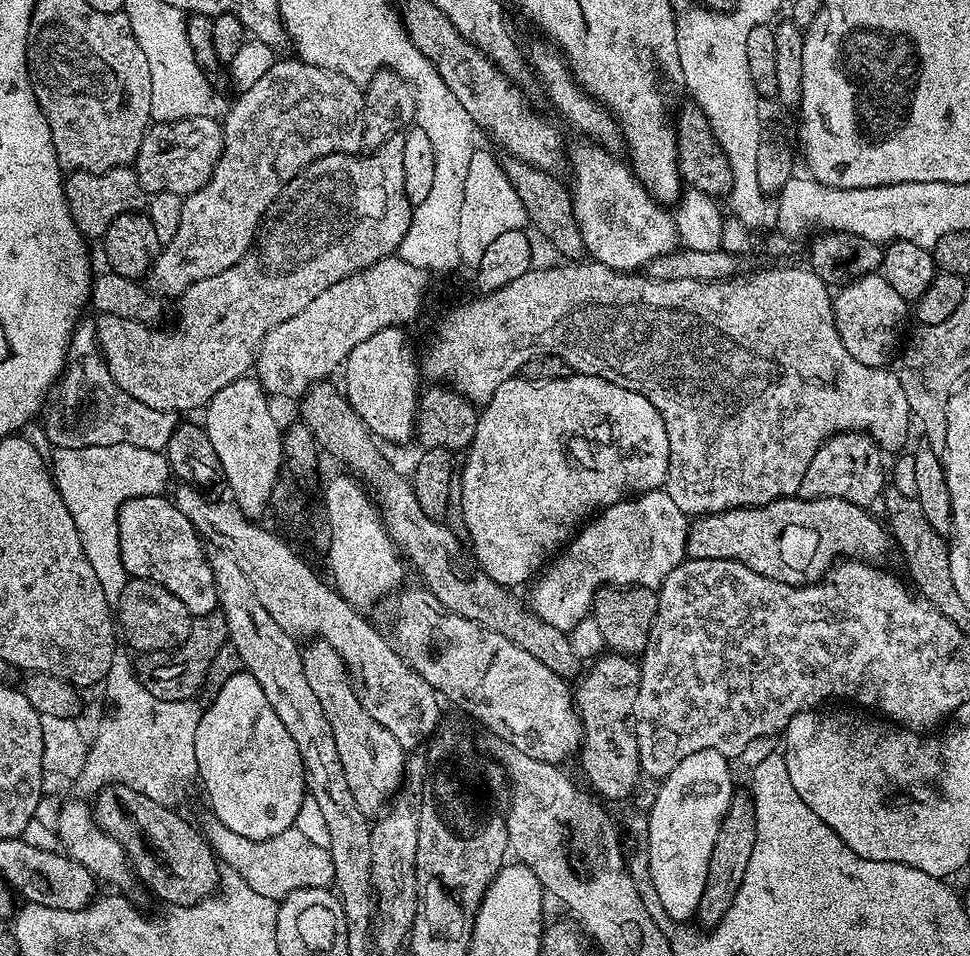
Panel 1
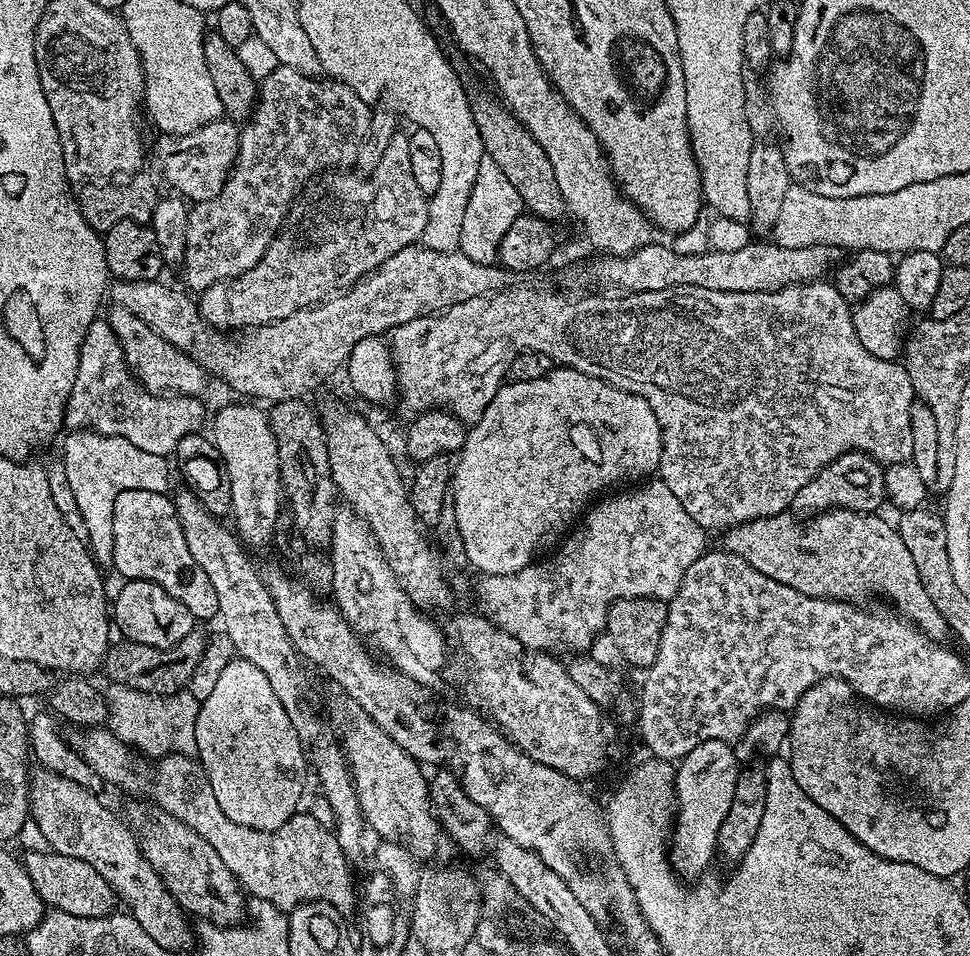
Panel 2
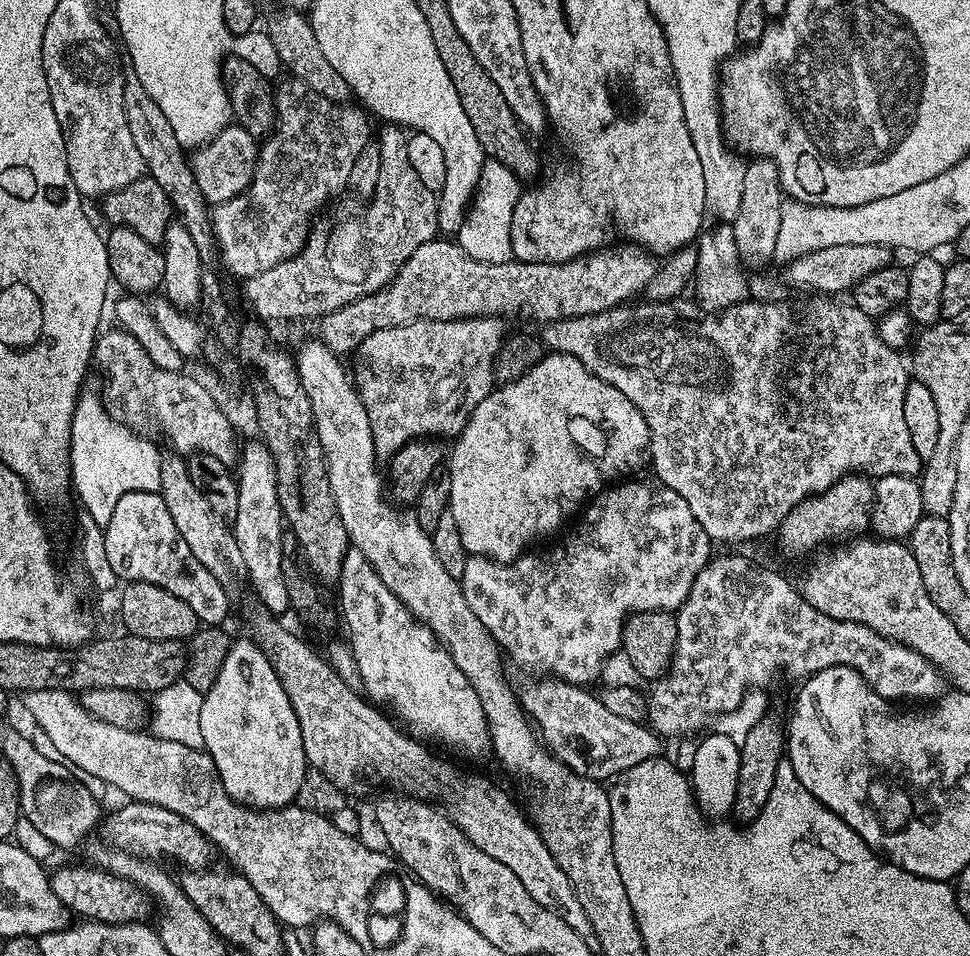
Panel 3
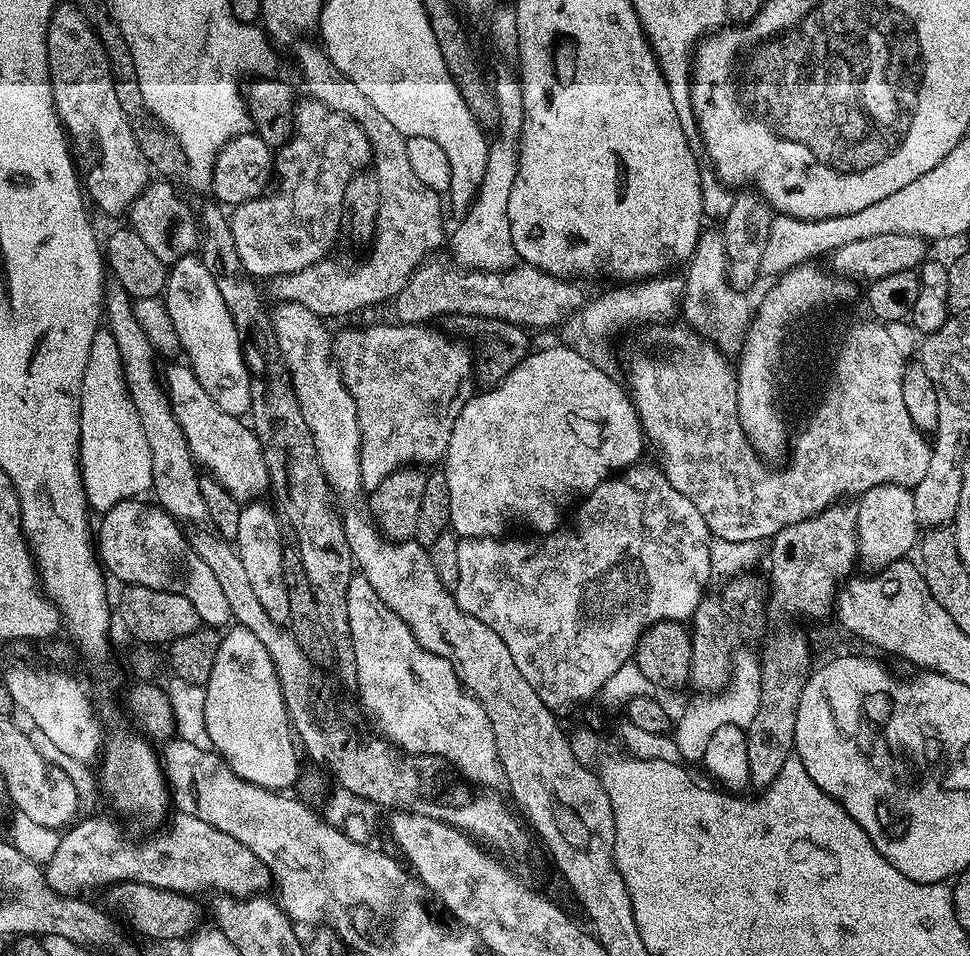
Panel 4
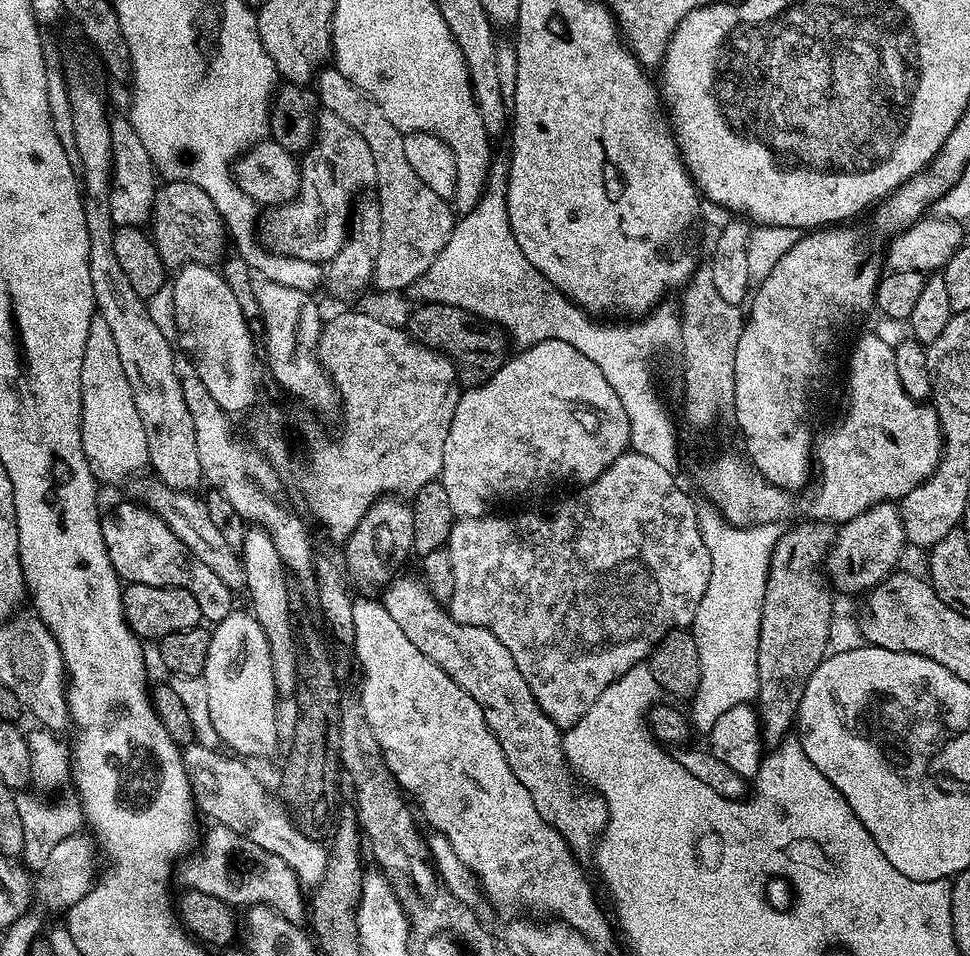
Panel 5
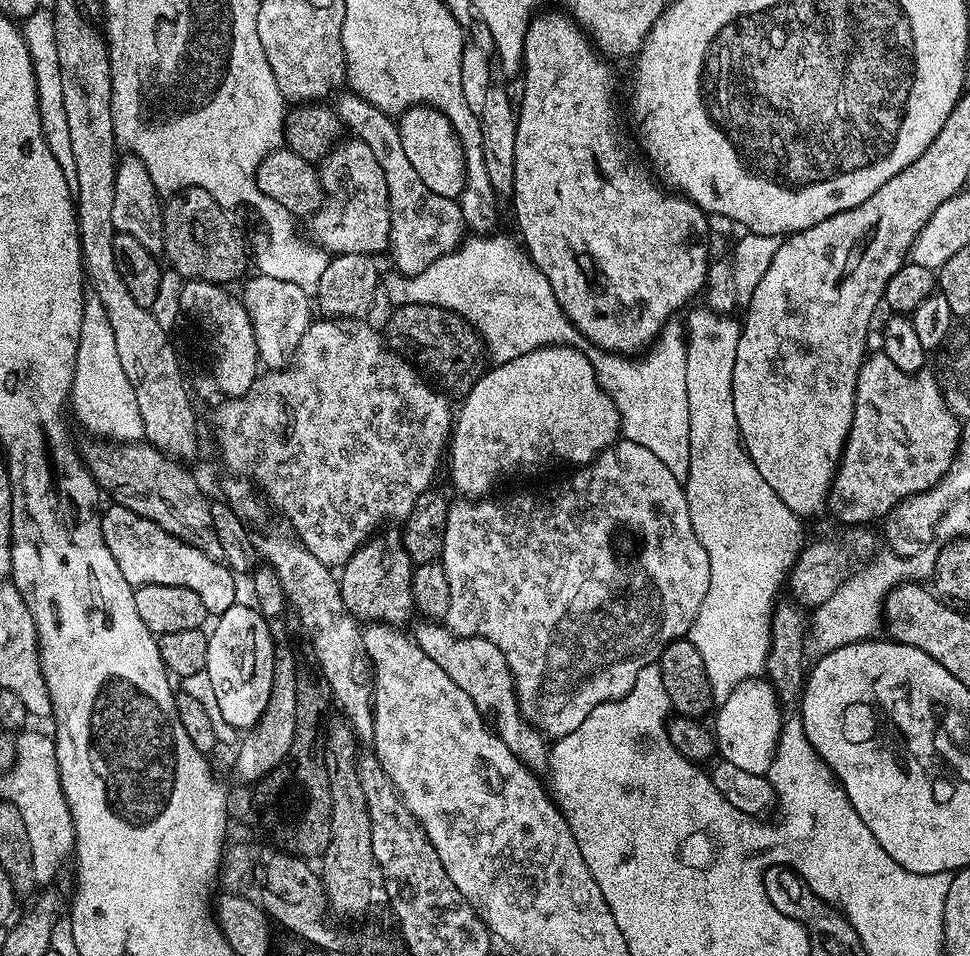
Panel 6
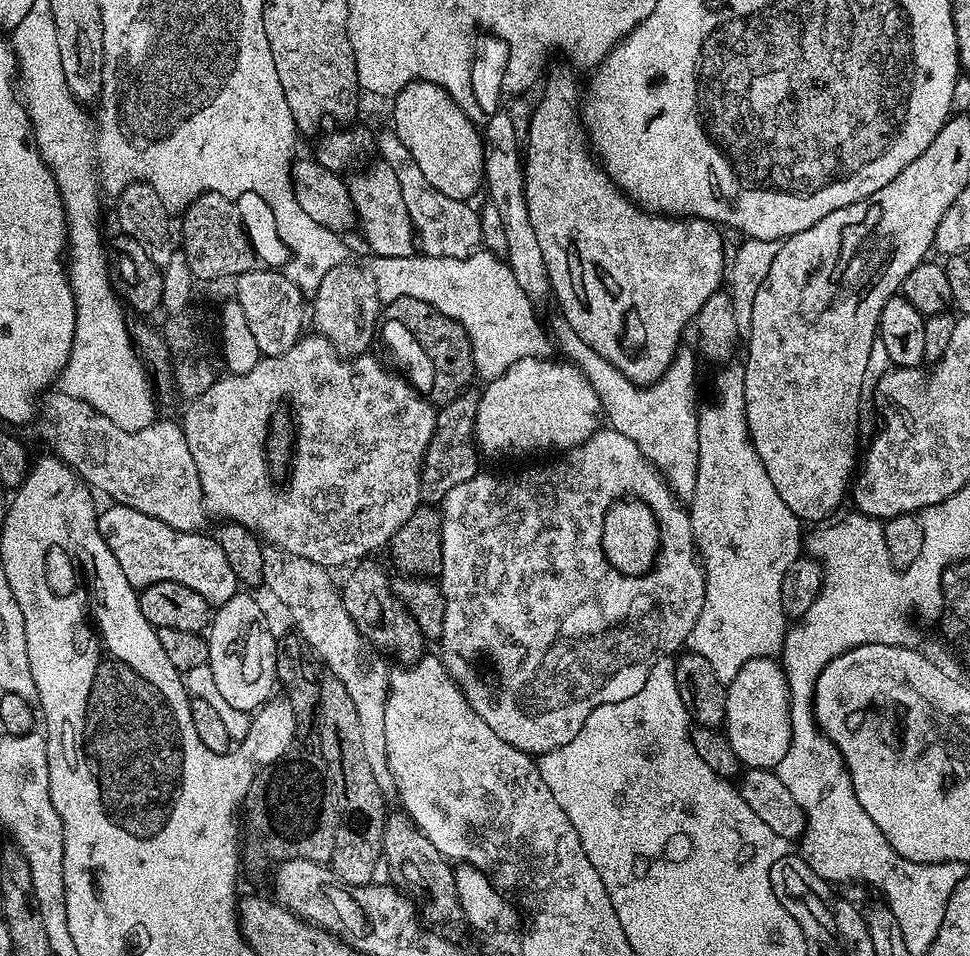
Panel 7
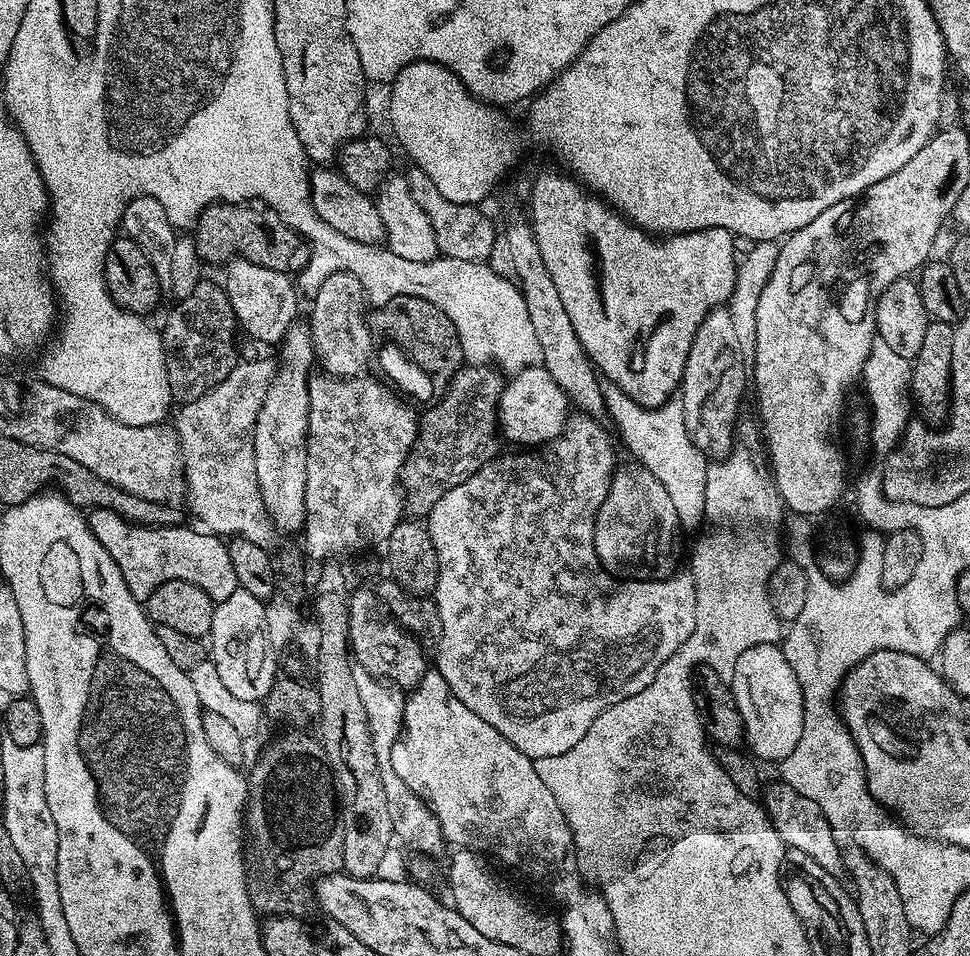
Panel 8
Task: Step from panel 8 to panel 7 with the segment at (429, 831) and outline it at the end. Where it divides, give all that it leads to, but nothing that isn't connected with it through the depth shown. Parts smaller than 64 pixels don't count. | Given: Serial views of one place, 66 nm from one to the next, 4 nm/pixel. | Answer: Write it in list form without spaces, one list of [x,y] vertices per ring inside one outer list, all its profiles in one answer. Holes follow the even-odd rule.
[[[271,546],[265,547],[262,554],[262,572],[266,588],[276,595],[277,602],[292,615],[301,638],[310,647],[316,648],[317,654],[324,659],[330,675],[338,678],[342,686],[346,686],[346,694],[350,694],[350,702],[354,702],[354,710],[358,710],[358,726],[362,726],[362,743],[366,746],[370,770],[374,770],[374,778],[378,782],[381,794],[385,798],[395,797],[394,774],[390,774],[390,764],[386,758],[389,673],[372,672],[364,635],[358,630],[358,626],[354,626],[350,614],[346,614],[341,589],[332,581],[333,573],[310,562],[310,558],[298,558],[298,554],[290,554],[281,548]]]

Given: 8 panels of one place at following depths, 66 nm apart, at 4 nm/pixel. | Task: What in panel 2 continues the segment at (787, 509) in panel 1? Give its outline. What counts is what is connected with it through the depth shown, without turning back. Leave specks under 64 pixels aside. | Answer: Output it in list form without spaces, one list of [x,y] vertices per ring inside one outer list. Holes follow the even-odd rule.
[[[830,508],[826,512],[817,512],[803,522],[795,515],[780,512],[777,516],[763,516],[729,528],[723,536],[723,551],[733,552],[738,558],[750,562],[750,566],[754,566],[758,574],[766,574],[766,578],[774,578],[774,582],[782,582],[790,586],[790,590],[798,590],[798,594],[817,596],[823,600],[860,602],[863,601],[864,592],[877,592],[878,595],[893,600],[896,603],[895,611],[931,640],[943,641],[949,635],[948,623],[944,621],[942,614],[938,614],[926,590],[922,590],[922,581],[918,579],[914,558],[910,558],[910,550],[906,550],[906,542],[902,542],[899,527],[893,521],[891,524],[890,521],[883,520],[876,512]]]

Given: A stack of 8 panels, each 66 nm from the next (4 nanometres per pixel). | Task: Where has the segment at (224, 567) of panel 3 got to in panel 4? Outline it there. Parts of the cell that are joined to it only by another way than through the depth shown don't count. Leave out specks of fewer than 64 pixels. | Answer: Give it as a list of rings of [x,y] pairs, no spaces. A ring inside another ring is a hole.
[[[112,282],[105,287],[103,315],[106,317],[106,328],[112,332],[118,346],[118,354],[124,365],[124,380],[128,384],[128,397],[136,407],[142,429],[146,430],[146,441],[150,442],[150,458],[152,459],[152,486],[156,492],[155,503],[165,508],[177,522],[189,520],[192,524],[203,525],[208,519],[206,502],[200,489],[201,473],[198,471],[196,459],[192,456],[190,446],[186,442],[186,434],[182,434],[182,426],[168,401],[161,373],[156,373],[158,353],[152,347],[148,331],[138,326],[138,318],[132,309],[134,301],[123,285]]]

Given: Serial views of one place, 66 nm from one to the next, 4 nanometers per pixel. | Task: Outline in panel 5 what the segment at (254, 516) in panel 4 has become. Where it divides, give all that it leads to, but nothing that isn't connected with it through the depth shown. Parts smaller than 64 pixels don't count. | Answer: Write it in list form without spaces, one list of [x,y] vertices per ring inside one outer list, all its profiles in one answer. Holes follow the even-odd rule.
[[[252,526],[245,531],[242,549],[246,582],[244,588],[248,592],[250,611],[258,626],[262,626],[262,634],[266,634],[266,642],[270,646],[270,658],[274,670],[274,686],[277,693],[288,694],[296,691],[296,649],[298,636],[292,632],[294,614],[290,610],[290,573],[284,567],[282,558],[278,558],[278,550],[266,530]]]

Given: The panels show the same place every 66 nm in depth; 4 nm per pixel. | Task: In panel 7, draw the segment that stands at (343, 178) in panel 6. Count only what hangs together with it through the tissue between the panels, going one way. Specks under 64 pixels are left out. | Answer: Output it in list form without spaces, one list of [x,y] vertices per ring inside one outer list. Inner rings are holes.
[[[379,158],[365,163],[361,168],[364,168],[361,172],[354,173],[352,177],[349,175],[346,183],[350,198],[356,207],[359,231],[364,231],[364,240],[372,251],[371,255],[373,257],[413,255],[418,241],[410,222],[410,214],[406,210],[406,202],[402,200],[398,178],[394,178],[394,170]]]

